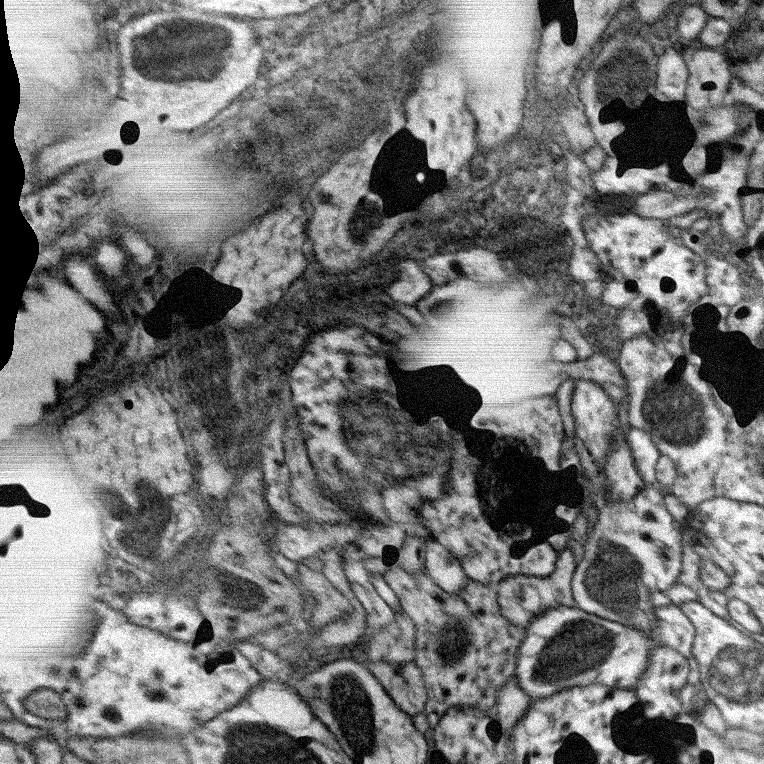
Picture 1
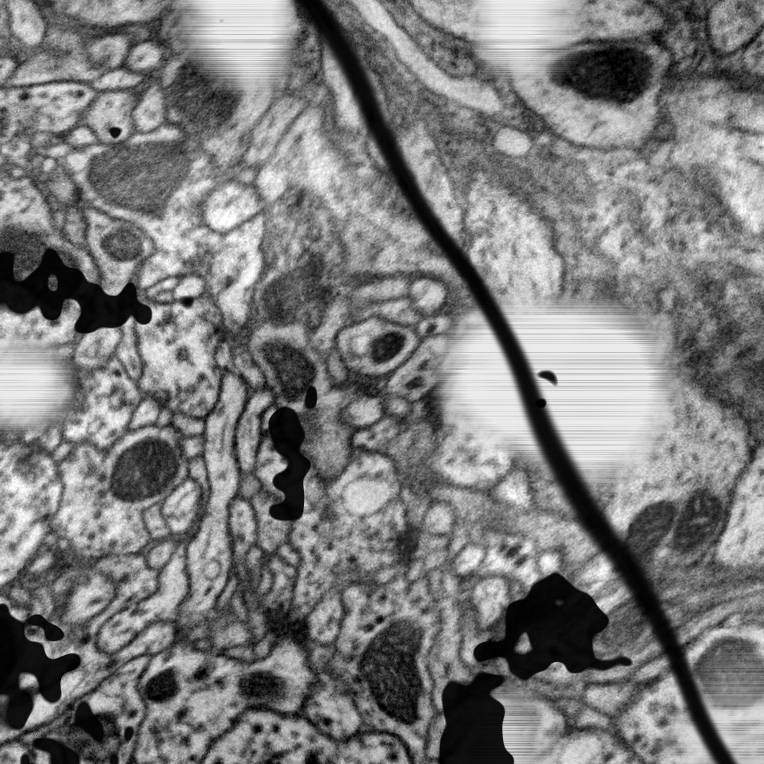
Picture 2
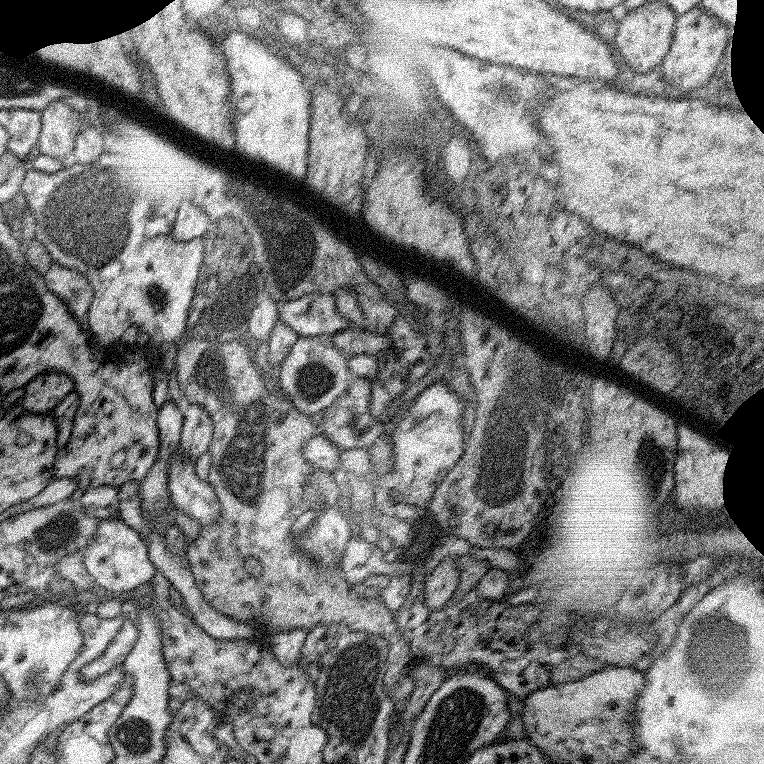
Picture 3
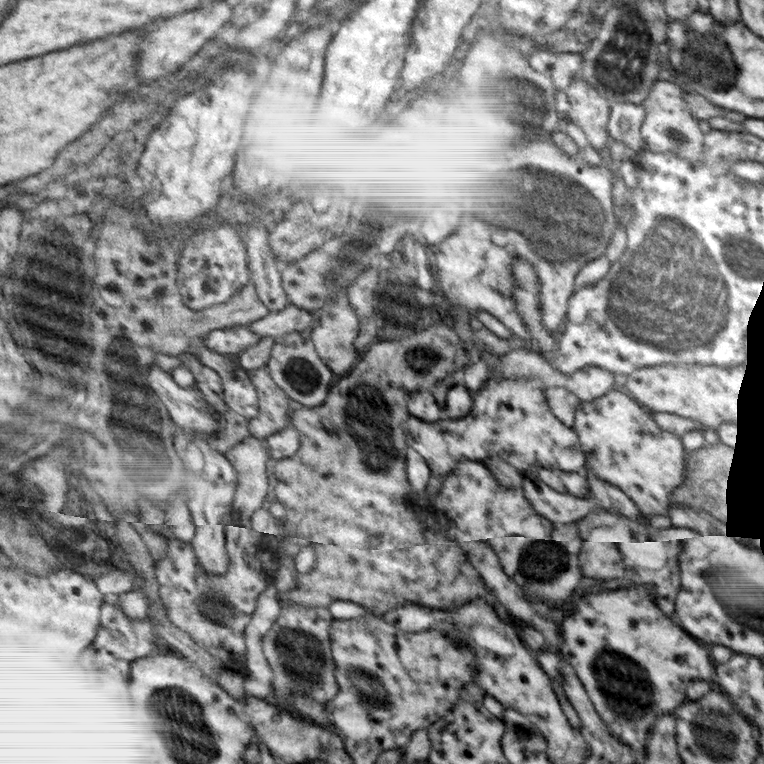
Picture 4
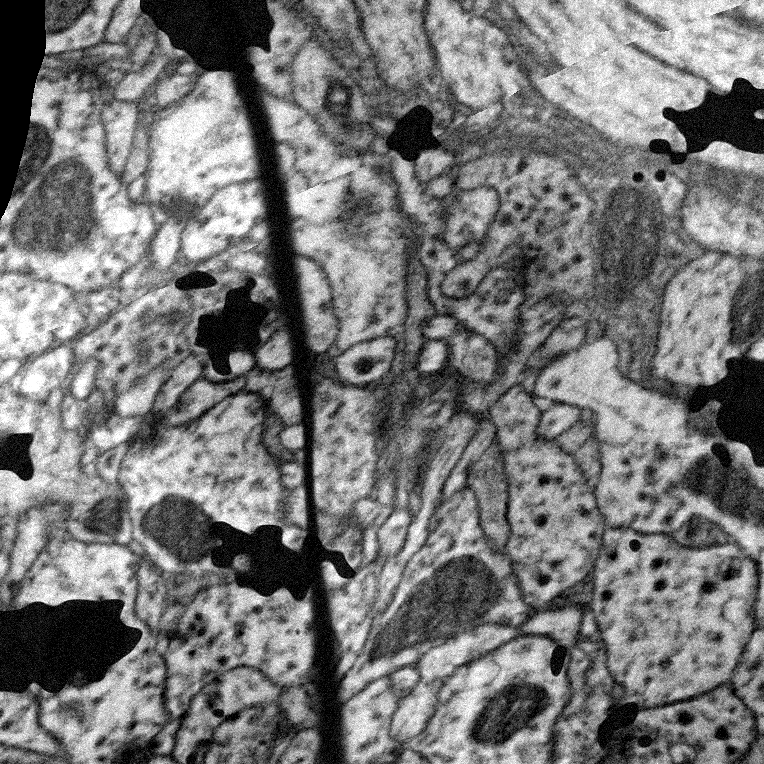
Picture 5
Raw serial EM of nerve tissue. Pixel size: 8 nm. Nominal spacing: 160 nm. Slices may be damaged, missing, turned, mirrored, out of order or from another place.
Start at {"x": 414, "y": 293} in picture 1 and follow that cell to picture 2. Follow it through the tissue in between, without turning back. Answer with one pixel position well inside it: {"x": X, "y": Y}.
{"x": 430, "y": 295}

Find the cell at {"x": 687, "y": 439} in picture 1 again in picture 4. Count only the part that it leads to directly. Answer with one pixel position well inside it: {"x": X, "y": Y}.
{"x": 650, "y": 548}

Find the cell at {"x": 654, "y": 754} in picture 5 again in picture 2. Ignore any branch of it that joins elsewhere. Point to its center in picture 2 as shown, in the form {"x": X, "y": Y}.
{"x": 609, "y": 698}

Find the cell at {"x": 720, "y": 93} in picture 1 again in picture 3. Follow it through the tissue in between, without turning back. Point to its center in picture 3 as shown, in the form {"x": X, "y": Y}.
{"x": 61, "y": 124}

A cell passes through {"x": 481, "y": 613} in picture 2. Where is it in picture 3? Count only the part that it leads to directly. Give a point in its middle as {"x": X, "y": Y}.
{"x": 442, "y": 583}

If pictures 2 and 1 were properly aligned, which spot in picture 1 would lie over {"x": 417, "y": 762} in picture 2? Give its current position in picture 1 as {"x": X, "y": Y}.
{"x": 433, "y": 724}

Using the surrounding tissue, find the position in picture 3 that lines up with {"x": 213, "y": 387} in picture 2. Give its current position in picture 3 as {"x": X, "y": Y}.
{"x": 148, "y": 435}

